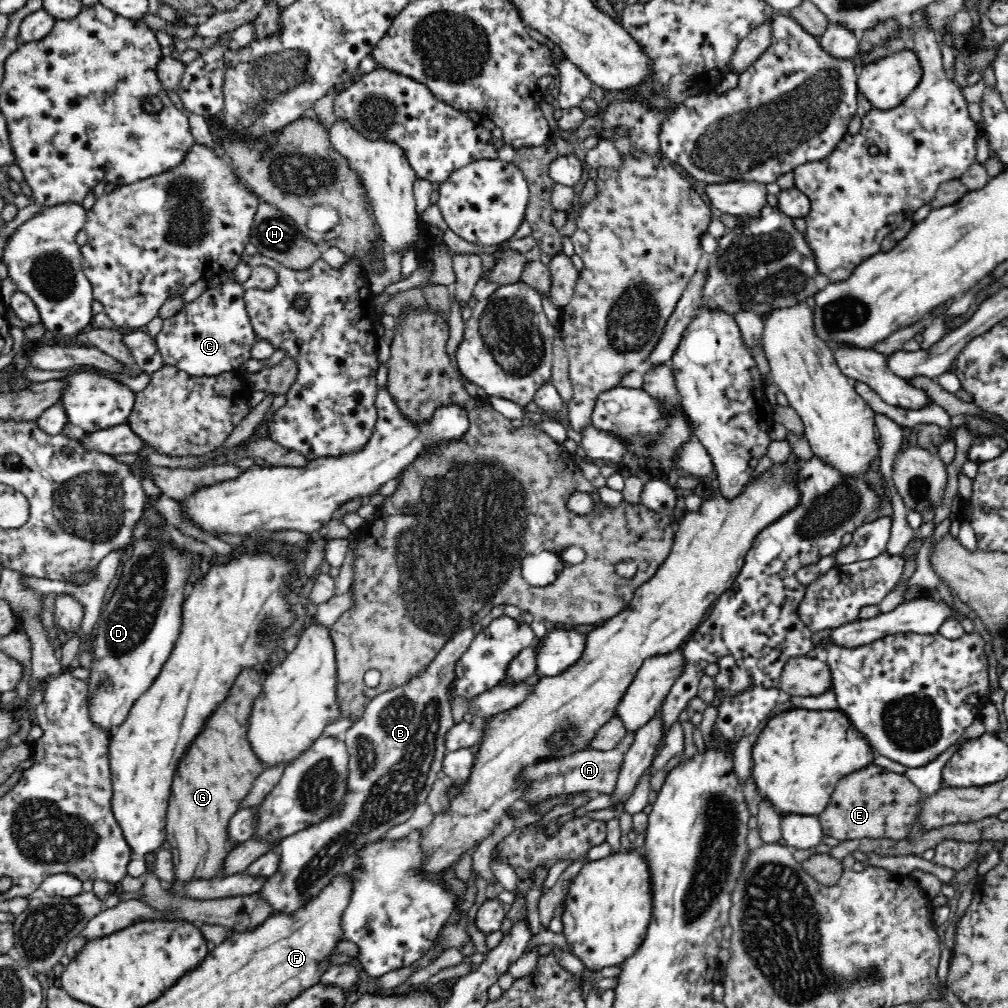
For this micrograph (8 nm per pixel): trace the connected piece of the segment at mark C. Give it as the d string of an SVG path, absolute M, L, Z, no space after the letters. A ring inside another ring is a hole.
M260 264L250 271L250 278L243 285L236 283L231 278L231 272L229 275L230 282L215 288L207 287L194 302L186 304L174 316L163 319L162 328L155 336L155 341L165 364L178 367L192 376L214 376L214 374L218 375L220 372L239 369L240 364L250 358L250 348L254 344L254 329L252 329L250 317L246 313L242 292L248 288L264 291L272 290L277 284L277 274L274 268Z

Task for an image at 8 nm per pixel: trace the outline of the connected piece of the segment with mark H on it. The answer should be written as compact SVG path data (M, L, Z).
M261 200L257 206L249 242L256 246L257 254L277 260L280 264L294 270L308 268L315 260L321 258L321 244L312 242L304 236L287 214L264 200Z

